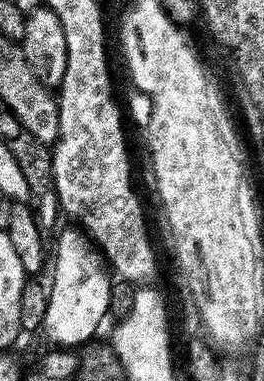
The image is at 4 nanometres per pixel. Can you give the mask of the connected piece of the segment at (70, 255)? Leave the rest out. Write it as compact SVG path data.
M80 228L65 230L57 238L57 259L52 259L53 286L48 287L49 303L43 334L57 348L81 348L94 337L101 321L109 314L111 274L92 238Z

